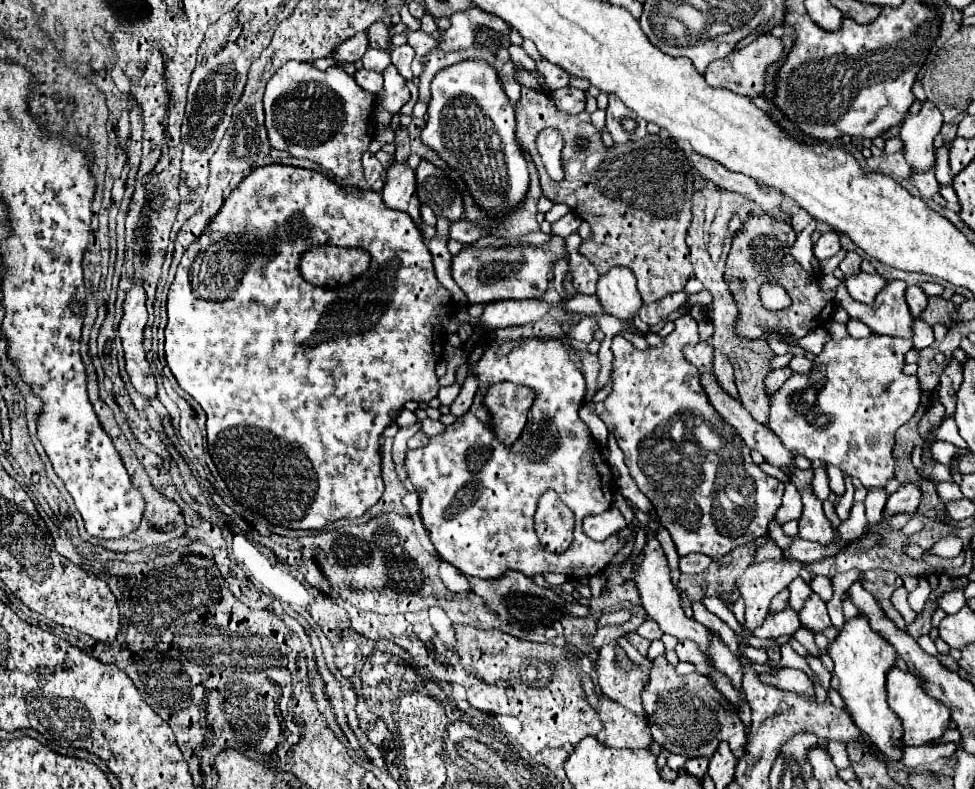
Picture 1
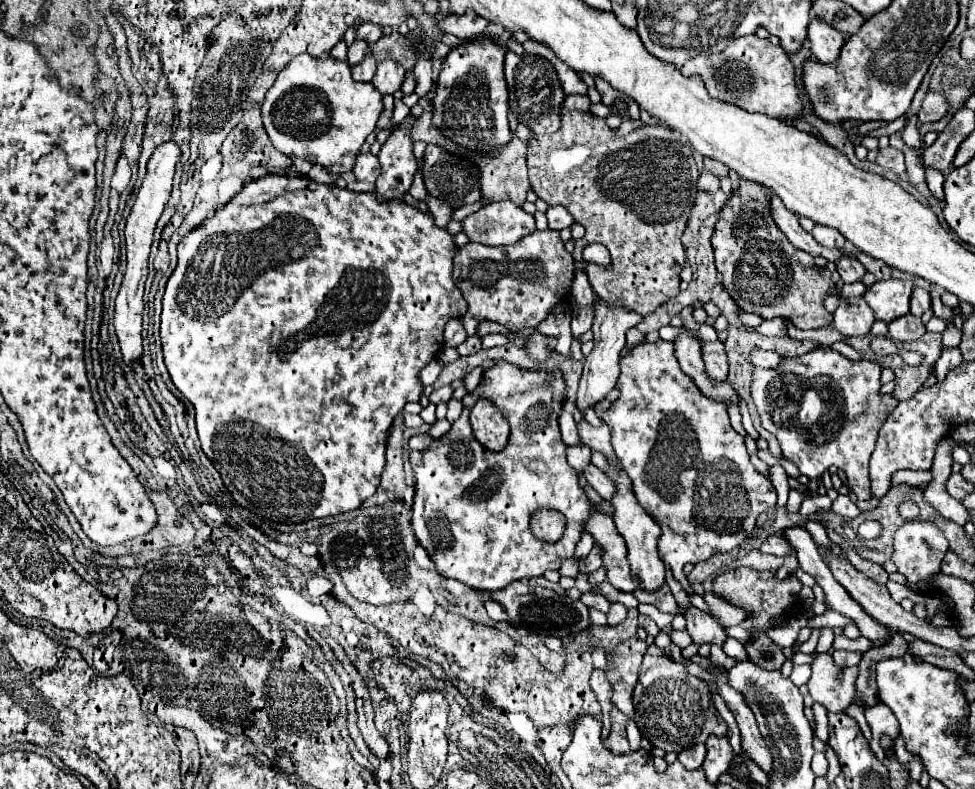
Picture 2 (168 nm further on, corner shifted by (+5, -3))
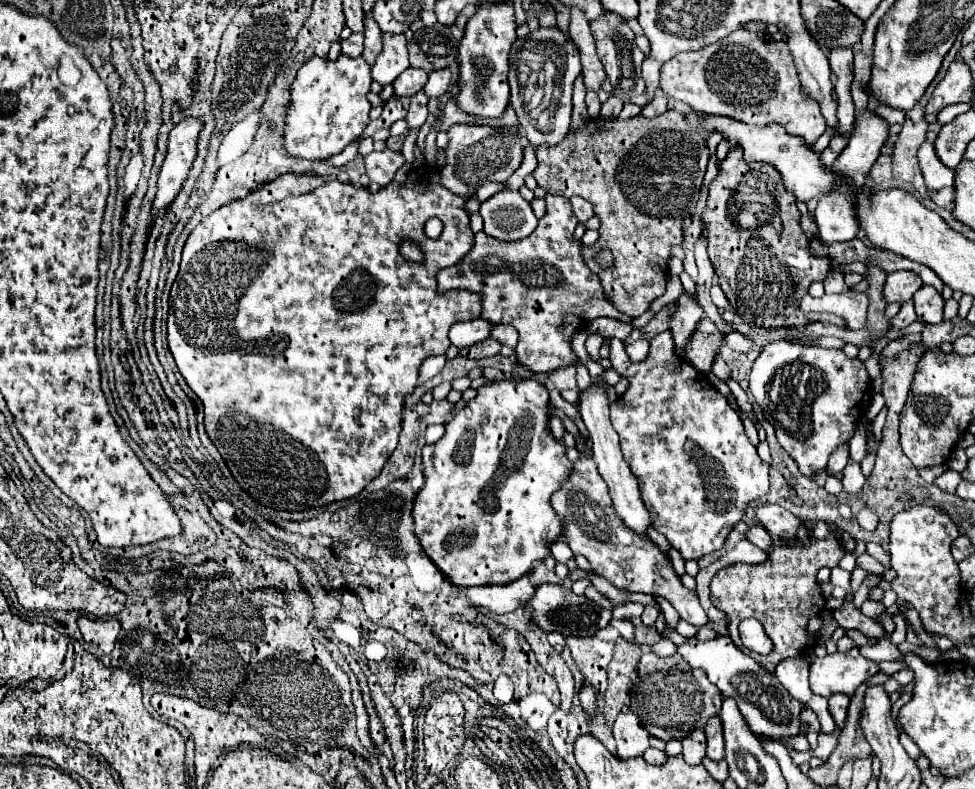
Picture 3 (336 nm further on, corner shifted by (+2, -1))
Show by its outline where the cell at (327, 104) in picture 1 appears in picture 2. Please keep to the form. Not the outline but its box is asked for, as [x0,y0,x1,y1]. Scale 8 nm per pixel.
[263,55,383,173]

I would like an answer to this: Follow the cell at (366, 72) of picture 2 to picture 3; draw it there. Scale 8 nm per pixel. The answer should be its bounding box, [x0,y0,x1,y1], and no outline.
[364,15,382,67]

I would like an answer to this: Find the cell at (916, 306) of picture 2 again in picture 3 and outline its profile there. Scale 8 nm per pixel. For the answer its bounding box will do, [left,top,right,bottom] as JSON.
[914,285,944,323]

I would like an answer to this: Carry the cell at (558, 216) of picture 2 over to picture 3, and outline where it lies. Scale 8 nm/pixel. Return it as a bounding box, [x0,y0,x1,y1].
[570,197,594,223]

